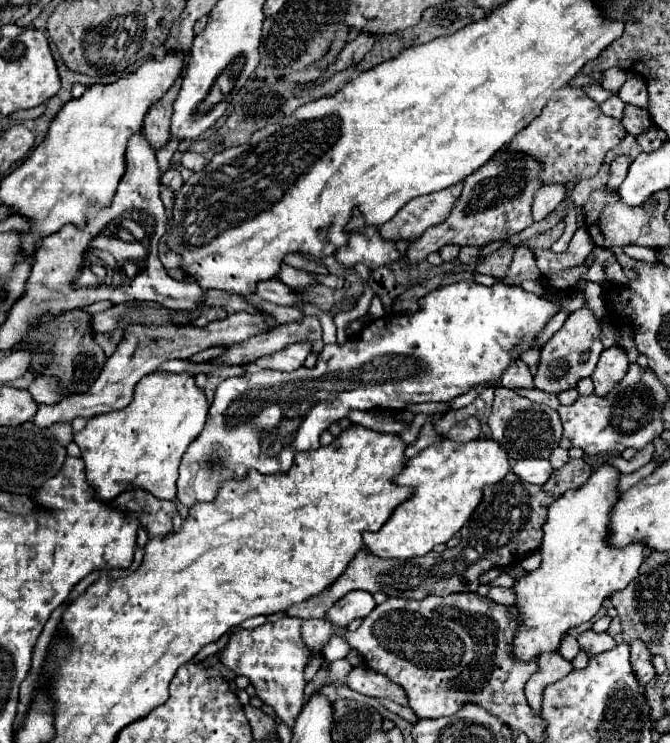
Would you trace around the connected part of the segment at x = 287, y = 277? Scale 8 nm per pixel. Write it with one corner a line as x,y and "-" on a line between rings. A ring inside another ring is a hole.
281,265
281,271
279,271
279,279
281,279
285,285
293,287
293,289
299,289
299,287
307,287
307,285
315,285
315,283
317,283
317,281
313,279
313,275
311,275
311,273
305,273
305,271
297,271
297,269
289,267
289,265

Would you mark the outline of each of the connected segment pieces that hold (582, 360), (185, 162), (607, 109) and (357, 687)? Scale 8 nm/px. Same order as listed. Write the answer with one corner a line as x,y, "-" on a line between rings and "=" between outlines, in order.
581,307
573,311
565,321
565,325
541,349
541,363
535,375
535,387
547,393
561,393
565,389
575,387
579,379
591,377
597,365
599,353
603,351
603,343
599,335
601,335
599,317
589,307
=
185,151
185,153
183,153
183,159
181,159
181,165
187,167
187,169
191,169
191,171
201,171
203,165
205,165
205,159
203,159
203,155
199,155
199,153
=
609,97
605,103
601,103
601,111
605,115
611,115
615,119
621,119
623,117
623,111
625,111
625,103
619,97
=
363,665
353,667
345,683
357,693
371,695
377,699
389,699
399,705
407,705
405,691
399,685
393,685
393,681
389,681
385,675
379,675
369,667
363,667

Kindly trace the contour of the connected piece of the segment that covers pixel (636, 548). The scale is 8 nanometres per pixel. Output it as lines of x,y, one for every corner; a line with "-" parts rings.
605,463
593,471
581,489
563,493
549,507
539,551
543,557
541,567
523,575
513,585
517,593
519,617
523,621
517,637
513,639
513,653
521,661
529,661
545,651
557,651
563,633
589,621
599,611
605,597
625,589
629,581
637,577
647,545
643,541
635,541
625,549
617,549
609,545
607,537
609,517
619,501
619,477
621,471

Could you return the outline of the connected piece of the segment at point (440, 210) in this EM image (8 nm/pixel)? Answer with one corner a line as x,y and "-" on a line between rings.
453,185
449,189
429,193
425,197
417,197
401,207
391,221
379,227
381,237
399,241
399,239
417,239
429,225
437,225
445,221
455,199
461,195
461,185

